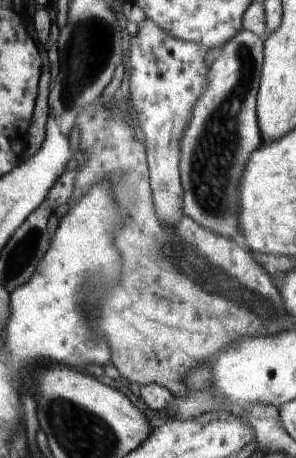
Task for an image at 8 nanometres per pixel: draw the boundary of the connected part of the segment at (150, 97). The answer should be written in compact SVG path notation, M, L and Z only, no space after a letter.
M148 17L137 24L139 31L129 42L129 56L126 57L126 69L129 69L129 91L136 118L145 135L146 153L149 162L149 180L153 194L154 209L157 210L161 222L175 225L184 216L182 213L182 184L181 184L181 139L185 135L190 120L193 119L194 105L206 91L209 66L206 65L206 50L198 43L182 41L160 29Z

